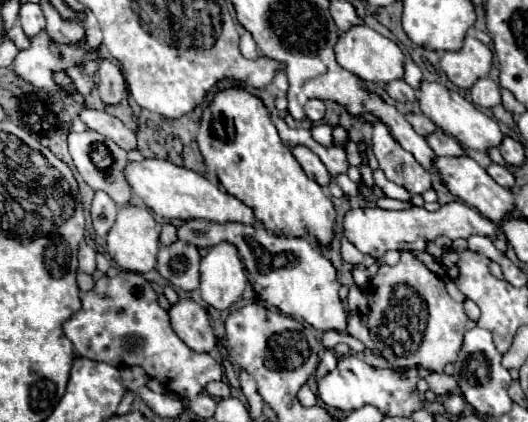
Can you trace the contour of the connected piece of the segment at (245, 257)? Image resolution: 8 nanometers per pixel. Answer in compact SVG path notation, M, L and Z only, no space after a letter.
M188 219L178 227L178 239L188 241L194 247L210 249L220 241L228 241L238 249L238 255L248 271L252 287L256 295L268 303L278 307L282 313L310 323L320 331L346 331L348 325L348 306L351 311L364 313L367 307L366 295L355 285L348 293L348 305L338 295L340 283L336 279L336 269L322 255L320 249L314 249L304 237L280 237L268 233L266 229L256 229L252 225L242 223L216 223L216 221L200 221Z

